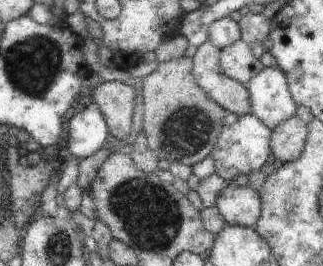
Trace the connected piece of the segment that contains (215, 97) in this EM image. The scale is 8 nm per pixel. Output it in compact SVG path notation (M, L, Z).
M207 39L192 60L192 75L198 85L220 107L232 114L250 114L247 87L220 71L220 53Z

